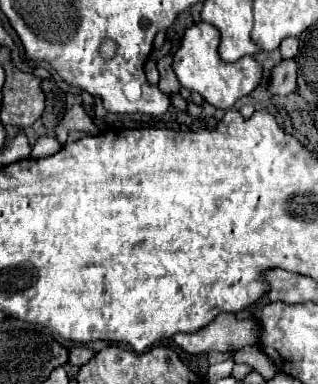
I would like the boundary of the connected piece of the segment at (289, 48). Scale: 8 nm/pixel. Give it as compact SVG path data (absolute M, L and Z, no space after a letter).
M284 39L280 43L280 53L282 53L282 59L292 59L298 51L298 39Z

